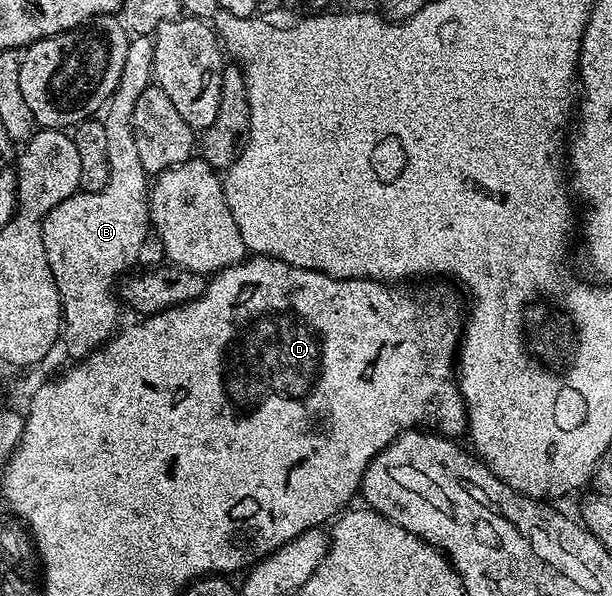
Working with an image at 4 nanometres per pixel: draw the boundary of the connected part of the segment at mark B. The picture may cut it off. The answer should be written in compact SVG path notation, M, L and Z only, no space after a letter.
M133 36L127 46L127 62L123 62L119 86L103 109L109 163L107 186L98 192L79 190L71 198L63 198L63 202L47 213L41 223L43 250L47 250L47 262L61 299L63 340L69 343L70 354L77 356L73 358L84 358L96 352L118 331L119 296L115 285L130 271L129 267L136 265L139 246L143 246L151 234L151 180L143 170L143 162L139 162L133 119L135 102L139 102L143 90L151 87L152 80L153 38Z

